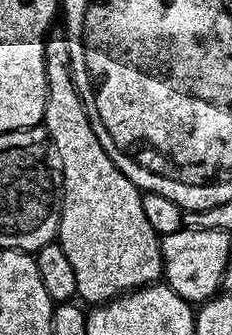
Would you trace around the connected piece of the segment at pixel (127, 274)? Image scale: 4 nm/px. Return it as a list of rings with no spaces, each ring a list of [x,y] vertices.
[[[52,32],[47,40],[43,42],[43,46],[45,47],[47,102],[45,103],[45,115],[43,116],[41,125],[42,128],[47,130],[47,139],[53,150],[54,160],[57,162],[61,175],[63,176],[63,183],[61,186],[63,191],[63,202],[61,203],[61,215],[59,216],[59,236],[57,238],[57,243],[65,251],[65,256],[68,257],[69,264],[73,266],[73,275],[77,275],[78,300],[80,302],[88,301],[88,306],[94,307],[96,305],[102,305],[104,301],[111,301],[114,297],[121,297],[123,294],[129,293],[133,289],[142,289],[145,285],[154,285],[160,278],[162,278],[163,260],[161,259],[161,247],[159,246],[161,237],[160,234],[153,231],[153,227],[149,224],[149,219],[145,215],[143,193],[123,172],[120,171],[120,169],[117,168],[113,163],[113,159],[109,159],[105,147],[101,147],[101,139],[97,139],[97,135],[93,131],[93,123],[89,123],[89,115],[87,114],[84,94],[79,93],[75,86],[75,74],[71,68],[66,36],[64,36],[62,32]]]

